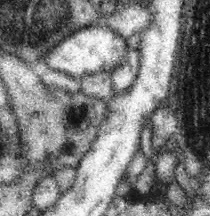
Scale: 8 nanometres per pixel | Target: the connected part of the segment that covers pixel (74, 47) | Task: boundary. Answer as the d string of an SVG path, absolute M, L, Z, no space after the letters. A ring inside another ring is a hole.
M101 24L100 26L89 26L77 30L64 41L60 41L56 47L46 50L43 55L43 62L49 69L58 70L78 78L82 75L92 75L92 73L101 71L110 72L123 62L128 53L127 50L126 38L118 36L116 32Z

